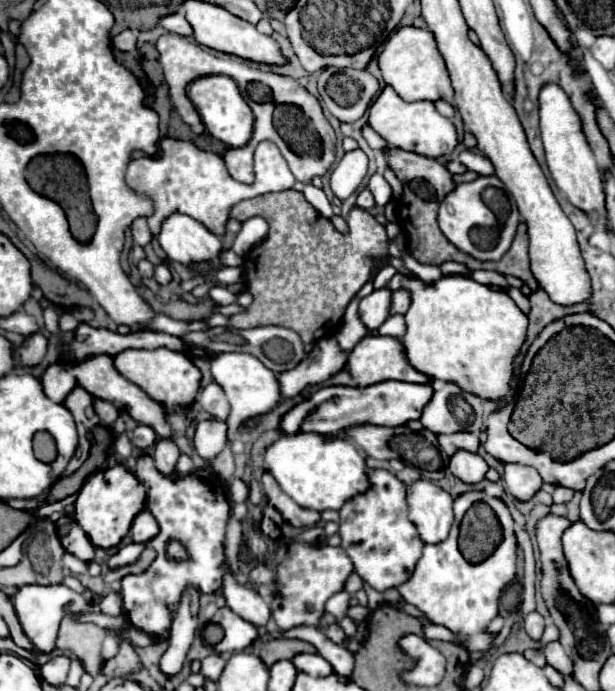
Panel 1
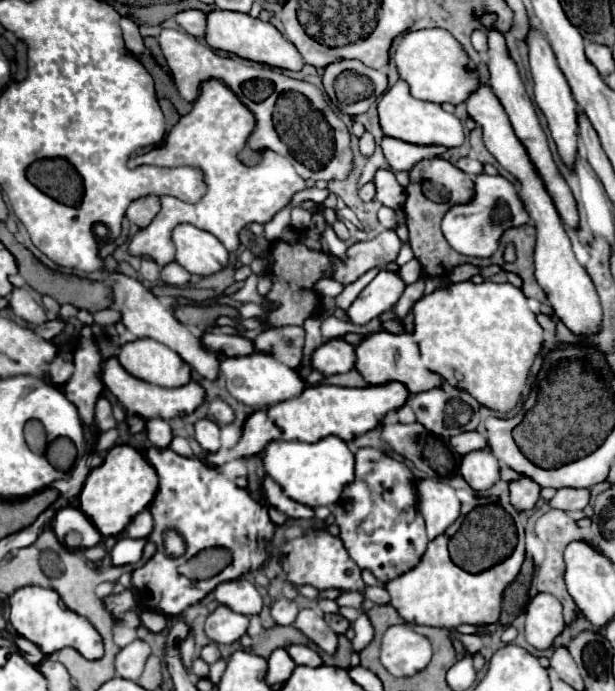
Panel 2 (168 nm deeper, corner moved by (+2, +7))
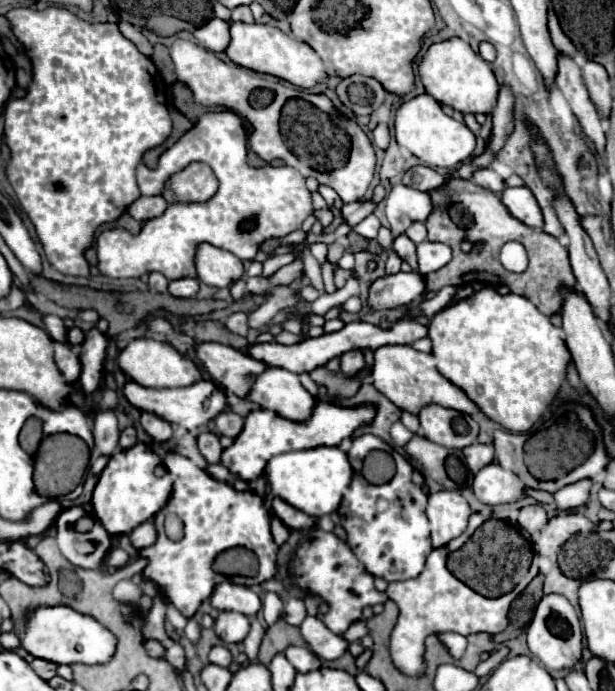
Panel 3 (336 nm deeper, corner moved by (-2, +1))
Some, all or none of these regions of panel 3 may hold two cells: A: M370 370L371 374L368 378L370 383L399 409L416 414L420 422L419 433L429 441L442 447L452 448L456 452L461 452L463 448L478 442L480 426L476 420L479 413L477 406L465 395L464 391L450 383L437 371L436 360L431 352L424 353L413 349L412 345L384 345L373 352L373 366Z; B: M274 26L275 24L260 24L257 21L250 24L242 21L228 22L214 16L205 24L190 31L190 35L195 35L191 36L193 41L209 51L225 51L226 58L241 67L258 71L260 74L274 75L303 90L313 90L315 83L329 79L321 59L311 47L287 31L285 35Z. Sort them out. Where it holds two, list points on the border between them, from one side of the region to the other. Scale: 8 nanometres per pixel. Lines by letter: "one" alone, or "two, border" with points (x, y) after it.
A: two, border (415, 413), (425, 404), (436, 402), (442, 406), (476, 415)
B: two, border (230, 22), (228, 28), (229, 42), (224, 48), (225, 50)

